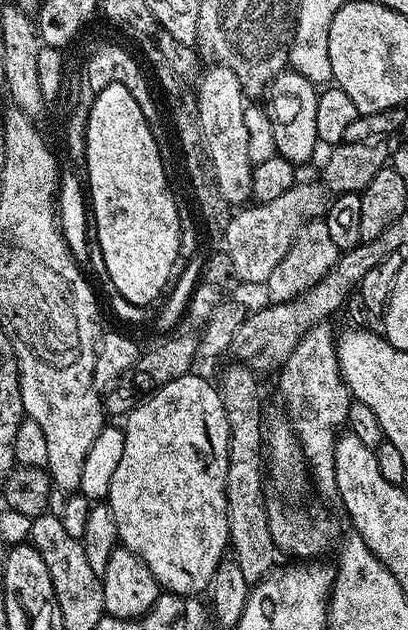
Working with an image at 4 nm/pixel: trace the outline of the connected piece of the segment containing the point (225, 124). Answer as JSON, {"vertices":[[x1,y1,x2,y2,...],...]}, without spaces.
{"vertices":[[221,63,211,67,215,68,208,72,206,69,197,81,200,130,203,131,204,146,207,148,207,156,211,160,211,168,221,194,229,205,243,206,252,199,253,165,249,158,249,140,245,131,245,110,248,105,245,103,241,82,237,82,237,74,233,74,233,70]]}

